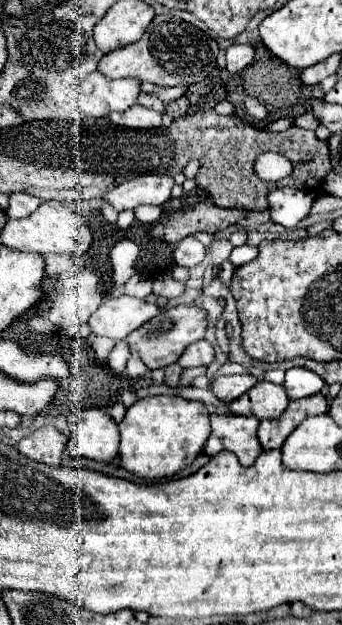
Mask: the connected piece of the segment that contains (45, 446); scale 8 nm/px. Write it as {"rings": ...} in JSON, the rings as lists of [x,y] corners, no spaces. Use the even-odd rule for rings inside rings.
{"rings":[[[41,427],[33,431],[29,437],[21,439],[17,443],[17,449],[29,459],[59,467],[65,445],[67,445],[67,437],[61,431],[57,431],[55,427]]]}

